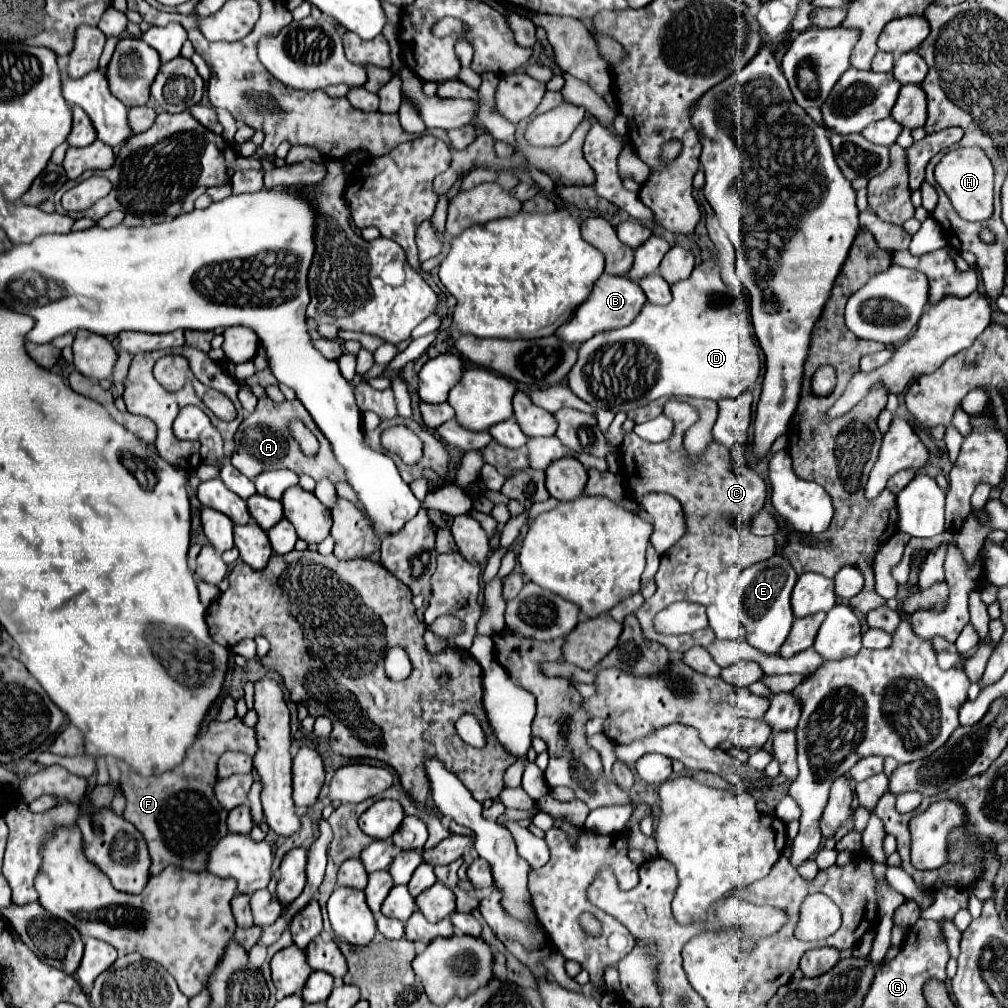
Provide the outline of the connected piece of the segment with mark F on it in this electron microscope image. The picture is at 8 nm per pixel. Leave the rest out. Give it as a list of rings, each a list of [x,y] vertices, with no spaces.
[[[232,718],[230,722],[210,722],[208,732],[188,750],[184,764],[166,772],[160,780],[144,780],[126,764],[120,764],[120,788],[126,798],[124,818],[142,832],[148,844],[152,856],[150,874],[160,874],[166,866],[204,872],[210,850],[228,834],[228,810],[224,810],[214,796],[214,784],[218,780],[216,764],[224,752],[244,752],[254,756],[258,752],[254,728],[248,728],[238,718]]]

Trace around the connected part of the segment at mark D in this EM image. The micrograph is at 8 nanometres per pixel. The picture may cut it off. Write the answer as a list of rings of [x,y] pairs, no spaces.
[[[716,262],[698,264],[688,280],[676,282],[672,286],[672,296],[674,300],[666,306],[654,306],[646,302],[642,312],[628,326],[606,330],[586,340],[578,350],[576,364],[568,372],[570,390],[594,408],[630,412],[662,396],[722,400],[740,396],[746,388],[754,386],[762,362],[750,324],[748,300],[742,292],[736,292],[722,282]]]

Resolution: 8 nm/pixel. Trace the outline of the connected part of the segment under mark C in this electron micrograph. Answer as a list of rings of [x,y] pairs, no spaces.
[[[670,400],[664,406],[664,414],[674,420],[672,436],[666,442],[650,444],[640,436],[636,436],[634,432],[630,432],[622,442],[620,462],[628,482],[628,494],[638,505],[639,511],[642,510],[640,506],[642,496],[649,492],[672,494],[682,504],[688,522],[688,534],[662,556],[660,570],[656,574],[658,590],[652,598],[648,598],[642,604],[636,616],[648,640],[656,640],[674,652],[686,652],[694,646],[708,648],[716,640],[714,632],[710,628],[704,628],[700,632],[678,634],[678,636],[660,634],[654,628],[654,616],[668,604],[680,600],[712,604],[712,600],[716,598],[716,576],[728,570],[736,562],[736,556],[740,556],[742,536],[738,524],[750,526],[752,518],[764,508],[766,482],[750,468],[736,472],[730,450],[726,450],[716,442],[712,442],[708,448],[708,456],[704,458],[704,468],[700,468],[700,472],[692,472],[692,468],[688,468],[688,460],[682,456],[682,438],[684,432],[698,422],[698,410],[686,402]]]

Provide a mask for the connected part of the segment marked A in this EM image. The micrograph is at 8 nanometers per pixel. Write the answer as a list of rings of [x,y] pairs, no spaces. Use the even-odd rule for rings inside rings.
[[[258,398],[258,406],[256,410],[244,418],[244,422],[240,424],[240,428],[236,430],[236,436],[234,436],[234,442],[236,442],[236,448],[234,448],[234,454],[232,454],[232,464],[244,474],[248,476],[250,480],[256,478],[258,474],[266,472],[266,470],[278,470],[278,468],[288,468],[296,474],[308,474],[312,476],[314,480],[322,480],[322,478],[328,478],[332,480],[334,484],[336,482],[344,482],[344,470],[340,470],[340,466],[336,464],[334,456],[332,456],[332,448],[328,444],[328,440],[324,438],[324,434],[316,428],[312,416],[308,416],[308,410],[298,402],[298,400],[284,400],[280,404],[272,402],[270,398]],[[292,418],[300,418],[310,430],[312,434],[318,438],[320,442],[320,450],[316,454],[316,458],[306,458],[300,448],[296,448],[296,444],[292,442],[292,436],[288,434],[288,420]]]

